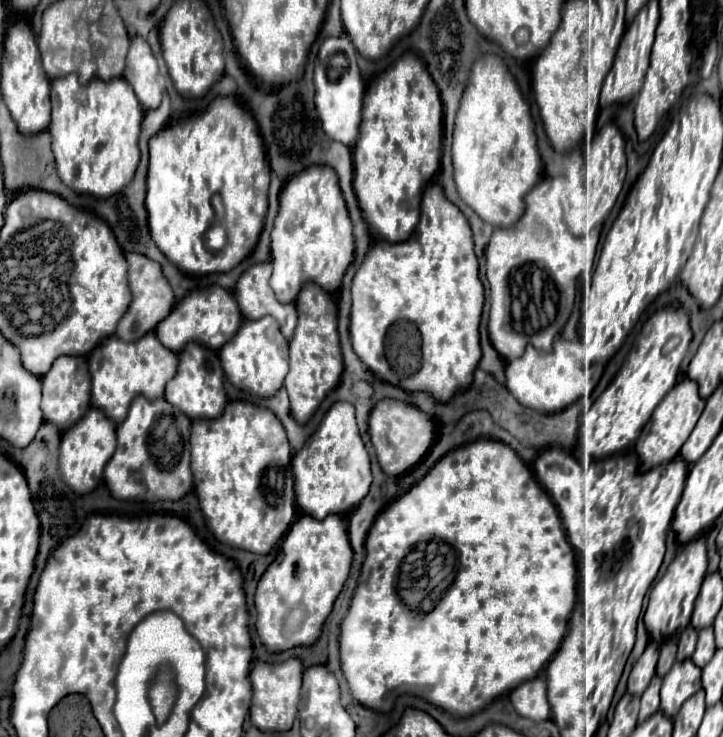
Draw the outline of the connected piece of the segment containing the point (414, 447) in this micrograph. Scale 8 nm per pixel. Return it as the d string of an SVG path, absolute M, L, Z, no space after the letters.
M381 400L369 418L369 436L379 460L381 470L387 476L401 476L413 468L429 450L435 436L435 422L417 410L415 406L403 404L399 400Z

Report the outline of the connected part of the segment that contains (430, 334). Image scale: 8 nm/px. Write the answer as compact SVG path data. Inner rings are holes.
M427 186L423 192L421 204L421 238L413 234L407 242L389 244L389 242L375 242L367 252L367 258L359 266L353 284L353 308L351 308L351 344L359 360L383 382L399 386L407 392L427 392L433 400L447 404L457 392L465 390L473 382L473 372L481 360L481 346L479 346L479 322L485 302L483 284L479 280L479 264L473 252L473 236L467 218L459 212L459 208L443 196L439 186ZM397 320L415 322L421 332L421 350L423 350L423 368L407 378L399 380L391 370L385 358L385 334L391 324Z

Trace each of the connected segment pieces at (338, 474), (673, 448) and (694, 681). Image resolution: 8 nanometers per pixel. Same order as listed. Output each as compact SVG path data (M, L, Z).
M337 402L325 414L315 434L293 456L295 500L303 514L323 520L329 514L347 514L367 496L371 486L369 454L359 436L355 408L349 402Z
M683 378L673 390L669 390L669 394L663 398L663 402L659 402L659 406L655 408L651 422L649 422L651 426L643 428L643 432L635 444L635 452L639 456L641 470L651 470L663 462L671 462L671 458L675 458L679 454L681 446L693 432L703 408L705 408L705 400L699 396L695 382L691 382L689 378Z
M691 660L675 662L669 674L663 678L661 688L661 712L667 718L673 718L683 702L701 690L701 668L697 668Z

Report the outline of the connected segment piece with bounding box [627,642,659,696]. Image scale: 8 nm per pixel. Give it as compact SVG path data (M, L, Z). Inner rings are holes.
M649 642L647 650L643 652L643 656L637 660L637 664L631 670L629 676L629 688L627 692L631 696L641 696L645 692L645 688L649 686L651 678L655 676L655 666L657 666L657 658L659 658L659 646L655 642Z

